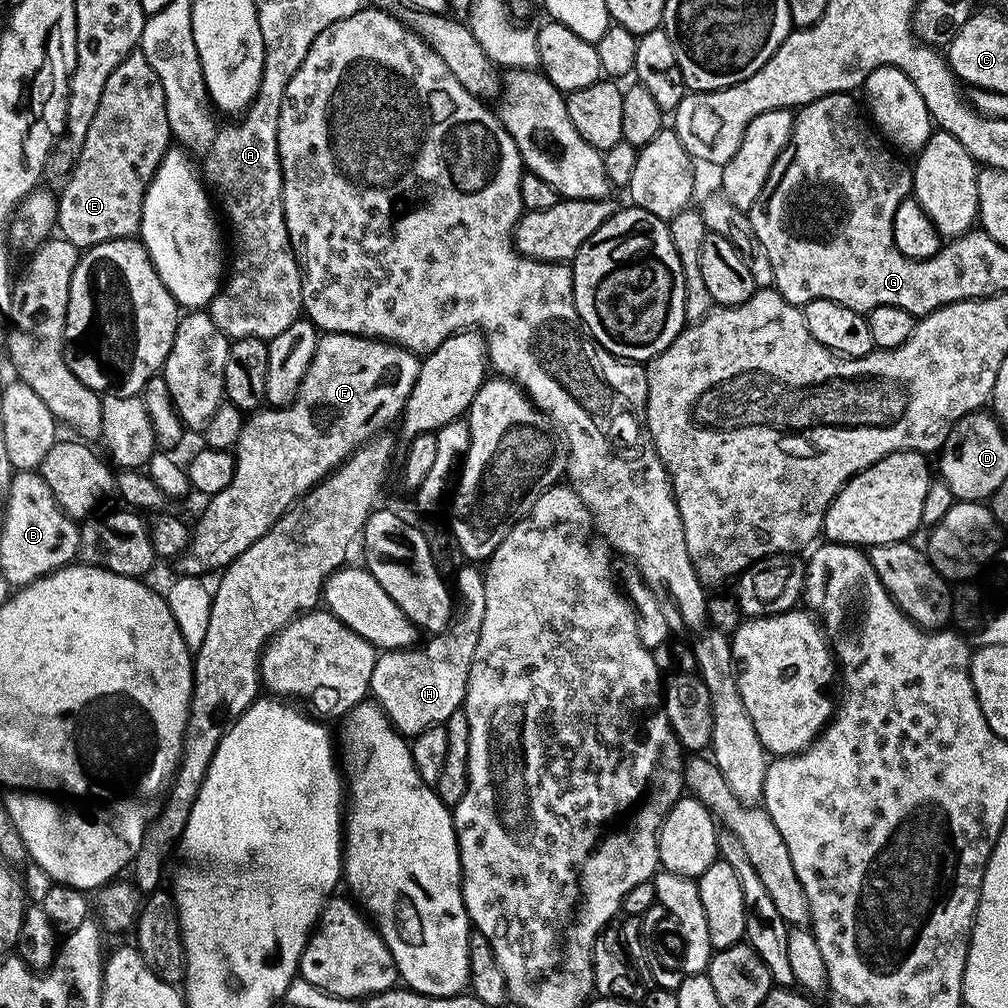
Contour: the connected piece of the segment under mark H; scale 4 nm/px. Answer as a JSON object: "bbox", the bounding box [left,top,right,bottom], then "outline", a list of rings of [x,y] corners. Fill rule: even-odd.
{"bbox":[370,632,477,738],"outline":[[[448,632],[440,636],[427,652],[421,646],[410,648],[390,648],[381,651],[374,662],[374,674],[370,674],[370,696],[383,708],[391,727],[401,736],[411,738],[422,730],[433,728],[435,724],[447,725],[448,719],[454,713],[461,711],[464,699],[468,693],[468,679],[472,673],[472,664],[476,661],[477,633]]]}

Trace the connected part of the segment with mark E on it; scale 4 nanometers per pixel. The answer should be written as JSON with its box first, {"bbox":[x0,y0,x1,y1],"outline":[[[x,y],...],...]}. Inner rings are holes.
{"bbox":[55,50,172,250],"outline":[[[134,50],[122,62],[118,62],[118,66],[114,66],[114,70],[110,70],[110,78],[106,78],[106,86],[102,86],[102,98],[98,98],[98,110],[94,110],[94,118],[90,118],[90,126],[86,130],[82,150],[74,162],[72,173],[63,181],[64,189],[58,192],[55,227],[58,229],[59,235],[63,236],[66,242],[74,242],[74,246],[81,250],[93,248],[95,244],[102,242],[135,237],[140,230],[140,211],[144,205],[144,192],[148,188],[148,182],[152,178],[152,173],[156,171],[156,165],[159,164],[161,156],[172,143],[170,122],[166,118],[166,94],[162,90],[162,82],[158,82],[158,74],[154,74],[154,66],[150,66],[150,62],[146,62],[144,53]]]}

